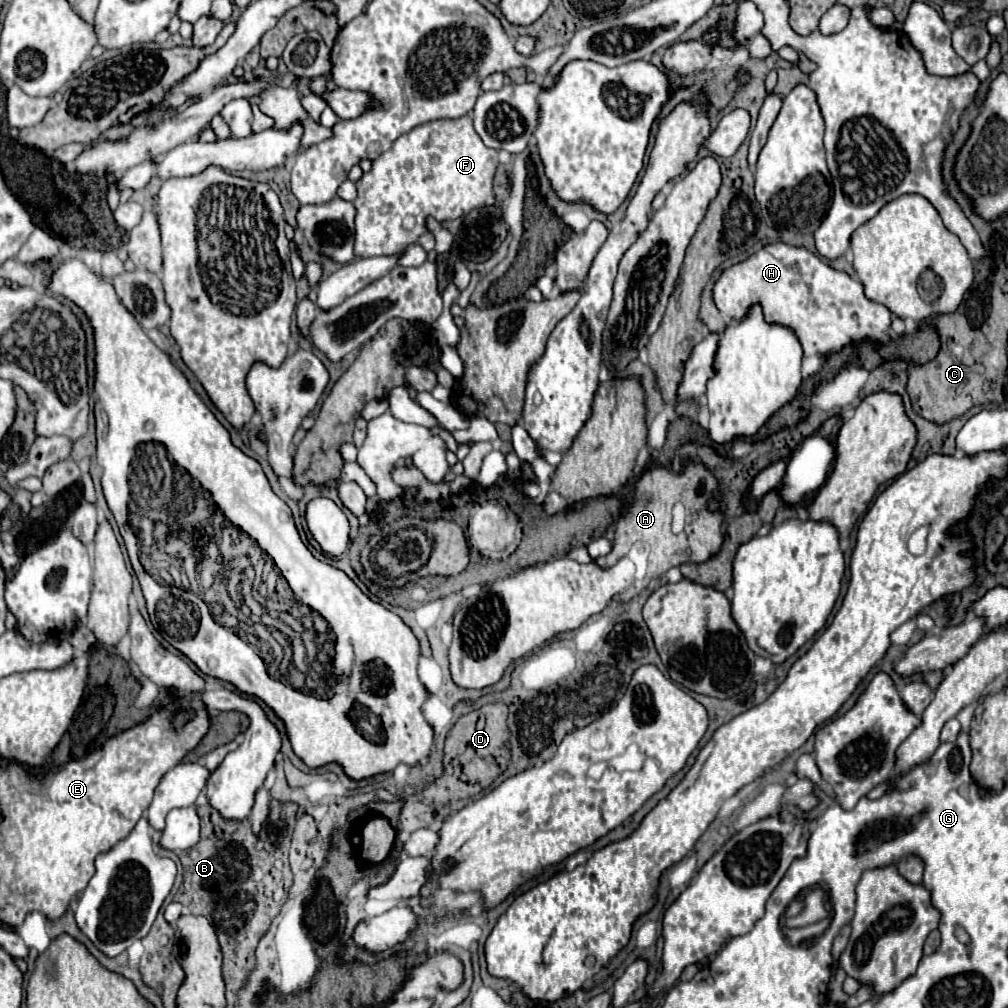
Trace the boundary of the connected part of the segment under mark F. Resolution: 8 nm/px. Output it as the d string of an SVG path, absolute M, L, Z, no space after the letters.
M464 115L458 119L440 119L412 129L406 135L400 135L390 151L382 153L378 161L372 161L372 171L364 173L356 183L358 197L354 199L356 207L356 241L354 257L376 257L390 255L406 249L412 243L420 243L426 251L434 249L434 237L430 237L426 227L426 217L432 215L436 221L452 221L466 215L478 205L494 205L492 181L498 167L498 151L482 143L478 133L472 127L472 117Z

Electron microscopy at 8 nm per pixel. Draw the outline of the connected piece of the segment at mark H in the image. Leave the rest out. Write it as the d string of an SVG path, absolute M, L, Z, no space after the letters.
M770 243L746 261L722 271L712 289L714 303L722 317L740 321L746 309L758 301L770 323L790 327L808 353L834 353L848 343L864 339L886 343L889 340L890 311L864 295L864 285L848 273L832 269L804 247Z

